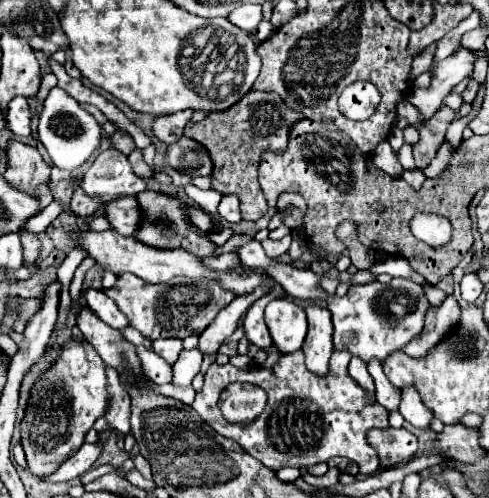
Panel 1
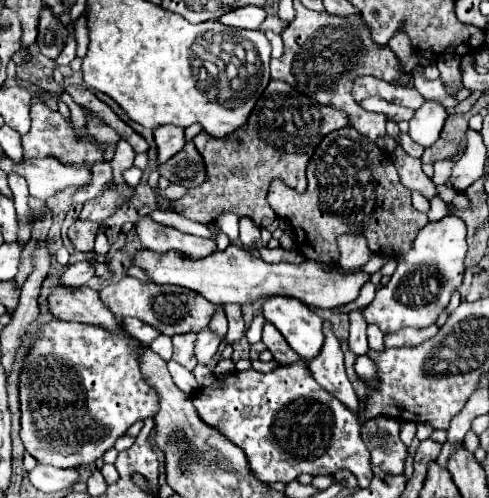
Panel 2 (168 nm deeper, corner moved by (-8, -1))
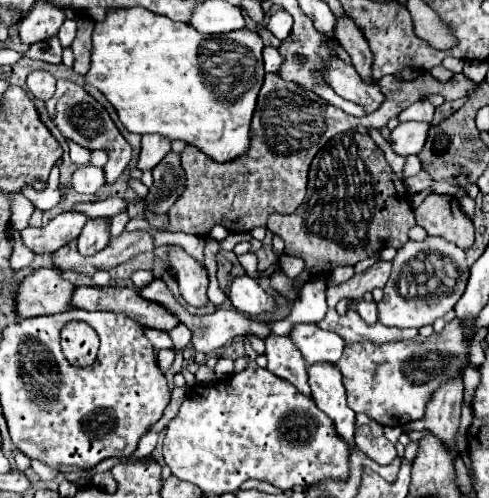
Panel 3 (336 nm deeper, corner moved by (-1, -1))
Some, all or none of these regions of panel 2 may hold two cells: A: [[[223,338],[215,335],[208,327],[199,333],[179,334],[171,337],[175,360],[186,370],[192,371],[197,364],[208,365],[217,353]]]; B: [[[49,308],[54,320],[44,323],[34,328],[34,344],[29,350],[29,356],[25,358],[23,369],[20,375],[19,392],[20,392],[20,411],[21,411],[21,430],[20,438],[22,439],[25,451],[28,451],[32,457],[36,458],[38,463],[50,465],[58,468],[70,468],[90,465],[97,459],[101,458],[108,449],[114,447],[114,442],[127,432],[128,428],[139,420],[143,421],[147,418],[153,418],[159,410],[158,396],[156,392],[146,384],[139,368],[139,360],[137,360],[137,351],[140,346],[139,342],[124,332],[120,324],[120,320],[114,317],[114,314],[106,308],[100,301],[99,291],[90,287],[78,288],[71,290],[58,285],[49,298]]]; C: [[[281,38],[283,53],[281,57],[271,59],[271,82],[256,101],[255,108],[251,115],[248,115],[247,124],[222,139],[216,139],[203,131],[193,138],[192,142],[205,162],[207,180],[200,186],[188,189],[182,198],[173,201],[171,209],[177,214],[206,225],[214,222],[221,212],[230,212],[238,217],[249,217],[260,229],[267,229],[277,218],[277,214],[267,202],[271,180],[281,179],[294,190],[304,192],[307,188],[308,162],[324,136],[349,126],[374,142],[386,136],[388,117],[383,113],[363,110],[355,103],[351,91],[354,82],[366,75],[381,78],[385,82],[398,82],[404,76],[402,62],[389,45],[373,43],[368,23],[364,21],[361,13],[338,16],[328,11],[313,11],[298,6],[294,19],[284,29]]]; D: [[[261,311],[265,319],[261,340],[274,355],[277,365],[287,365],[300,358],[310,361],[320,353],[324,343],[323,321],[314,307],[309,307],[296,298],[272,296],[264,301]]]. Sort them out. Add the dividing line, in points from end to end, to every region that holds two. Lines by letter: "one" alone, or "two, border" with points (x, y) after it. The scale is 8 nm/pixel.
A: two, border (197, 333), (193, 353), (199, 363)
B: two, border (55, 319), (100, 324), (112, 332), (124, 332)
C: two, border (271, 80), (286, 81), (303, 95), (340, 109), (346, 114), (349, 125)
D: two, border (265, 321), (270, 322), (278, 330), (287, 344), (300, 357)

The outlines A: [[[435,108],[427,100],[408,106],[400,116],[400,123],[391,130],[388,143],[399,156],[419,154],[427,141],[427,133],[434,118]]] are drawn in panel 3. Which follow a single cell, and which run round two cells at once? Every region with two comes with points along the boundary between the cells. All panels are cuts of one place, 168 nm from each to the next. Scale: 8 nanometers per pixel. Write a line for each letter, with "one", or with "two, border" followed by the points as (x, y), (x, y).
A: two, border (400, 122), (407, 120), (425, 121), (429, 125)

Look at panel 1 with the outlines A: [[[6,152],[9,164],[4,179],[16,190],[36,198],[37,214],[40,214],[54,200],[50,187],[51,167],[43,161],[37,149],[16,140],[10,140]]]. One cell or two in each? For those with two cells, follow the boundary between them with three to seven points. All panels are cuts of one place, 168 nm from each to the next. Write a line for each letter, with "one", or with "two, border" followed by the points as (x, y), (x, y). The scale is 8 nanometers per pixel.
A: one

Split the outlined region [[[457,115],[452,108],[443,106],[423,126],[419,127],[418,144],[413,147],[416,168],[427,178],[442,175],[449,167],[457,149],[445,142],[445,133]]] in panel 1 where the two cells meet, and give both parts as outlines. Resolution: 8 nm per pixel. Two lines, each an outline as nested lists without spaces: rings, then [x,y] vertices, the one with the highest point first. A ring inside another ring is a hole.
[[[443,106],[423,126],[419,127],[418,144],[413,147],[416,168],[424,170],[445,142],[445,133],[457,115],[452,108]]]
[[[442,142],[436,158],[432,159],[432,162],[424,168],[422,173],[424,173],[427,178],[442,175],[442,173],[448,169],[452,156],[456,155],[456,151],[457,149],[452,149],[448,143]]]

